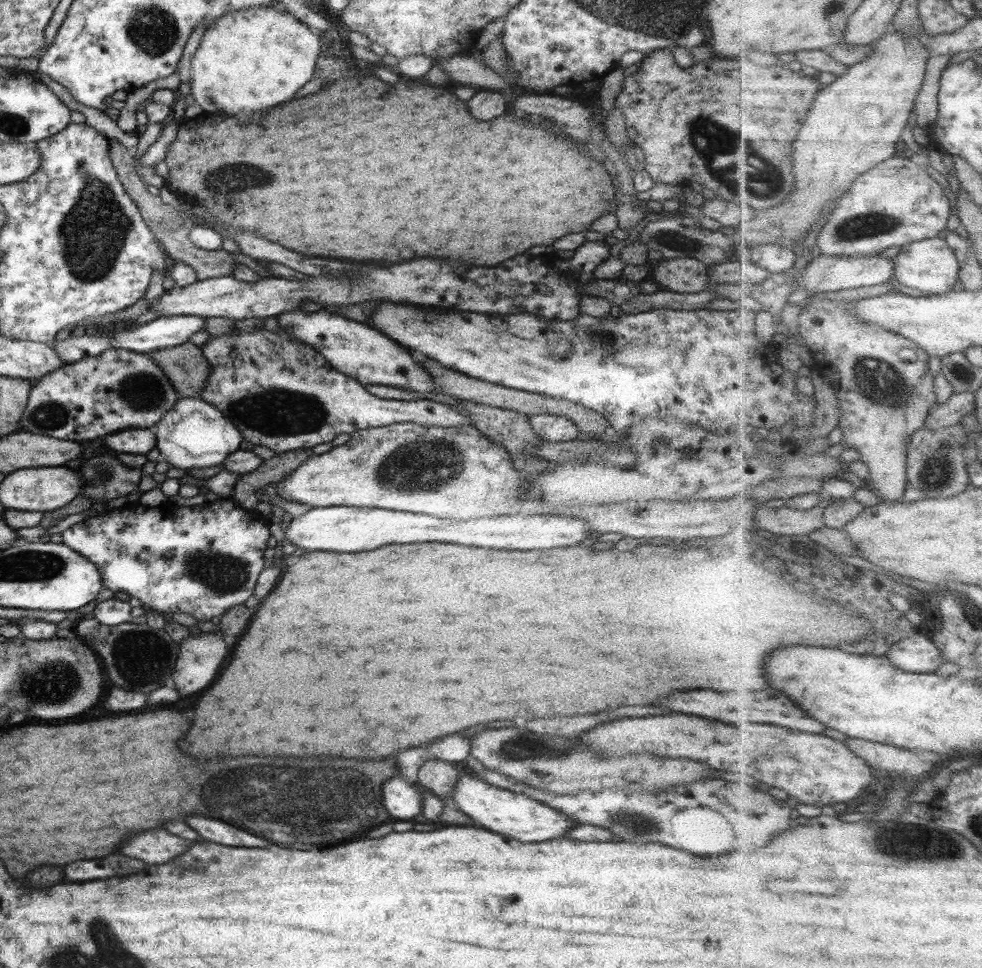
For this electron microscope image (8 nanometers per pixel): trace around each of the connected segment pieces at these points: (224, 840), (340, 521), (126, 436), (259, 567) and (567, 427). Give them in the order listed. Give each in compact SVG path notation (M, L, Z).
M192 816L186 818L186 824L196 828L196 832L200 834L204 841L214 841L224 846L244 846L244 848L268 848L270 842L262 840L250 832L238 830L226 822L218 822L218 820L210 820L206 816Z
M318 507L292 519L284 529L286 540L306 550L324 552L368 552L386 544L412 542L444 542L492 550L548 550L575 546L592 534L589 525L574 518L560 516L504 516L504 518L476 518L450 520L410 512L394 512L378 508Z
M148 428L118 430L102 436L104 442L119 453L144 454L156 447L157 438Z
M212 498L207 504L197 507L178 507L172 502L165 502L158 507L148 507L146 505L126 505L122 509L105 511L102 514L82 520L82 522L64 530L62 533L63 544L73 549L78 554L86 557L90 562L98 567L101 573L103 587L115 592L127 592L131 597L141 600L143 608L156 608L158 612L185 612L191 614L197 620L211 620L213 616L220 616L228 608L246 602L254 592L260 574L269 565L264 559L264 552L270 538L269 518L256 510L241 508L236 501L231 498Z
M538 414L529 416L529 422L542 441L562 442L582 437L579 428L566 417Z

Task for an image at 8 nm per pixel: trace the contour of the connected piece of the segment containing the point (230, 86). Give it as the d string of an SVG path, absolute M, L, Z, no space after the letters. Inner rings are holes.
M252 6L226 12L207 28L192 58L191 94L206 114L218 112L234 118L246 118L242 120L244 124L258 122L270 108L292 100L294 94L314 78L320 49L318 33L276 6Z

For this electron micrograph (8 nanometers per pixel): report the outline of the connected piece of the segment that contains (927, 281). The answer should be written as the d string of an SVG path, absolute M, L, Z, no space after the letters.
M945 235L906 244L894 261L896 261L895 276L898 280L923 293L948 294L954 291L954 286L961 280L962 262Z

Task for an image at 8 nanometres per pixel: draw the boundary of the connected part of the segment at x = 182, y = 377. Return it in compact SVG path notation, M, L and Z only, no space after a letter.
M188 341L172 348L146 352L144 355L148 355L164 371L180 396L198 399L200 392L206 388L210 361L204 357L201 347Z

